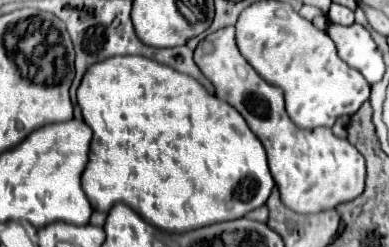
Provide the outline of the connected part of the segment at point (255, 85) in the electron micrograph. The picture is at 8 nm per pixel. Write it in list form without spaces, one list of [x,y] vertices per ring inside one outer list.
[[[223,28],[213,34],[209,34],[199,46],[195,48],[195,64],[205,74],[205,78],[213,84],[215,96],[231,104],[249,124],[253,134],[261,140],[261,144],[267,150],[269,170],[273,174],[273,180],[281,192],[281,202],[291,208],[297,214],[317,214],[323,210],[335,210],[339,204],[351,202],[365,190],[365,160],[359,154],[359,150],[345,138],[337,138],[331,128],[315,128],[315,130],[301,130],[297,128],[291,118],[285,112],[283,104],[283,92],[281,88],[265,82],[253,66],[241,56],[237,44],[235,44],[235,28]]]

